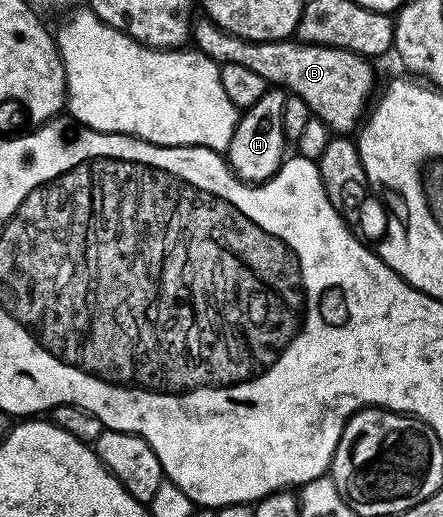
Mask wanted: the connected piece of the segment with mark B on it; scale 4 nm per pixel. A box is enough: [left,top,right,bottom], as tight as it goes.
[193,17,375,133]

